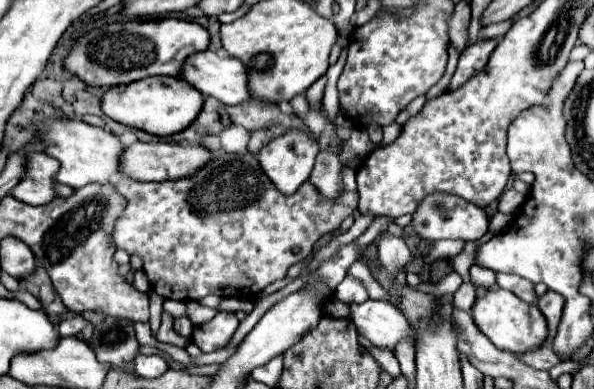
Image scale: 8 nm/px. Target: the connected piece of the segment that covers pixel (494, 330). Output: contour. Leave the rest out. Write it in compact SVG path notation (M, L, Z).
M492 287L484 295L480 295L472 307L472 317L476 321L476 327L500 349L522 355L528 351L538 349L546 337L548 337L548 323L542 315L542 311L536 305L530 305L522 299L518 299L514 293L504 291L500 287Z

